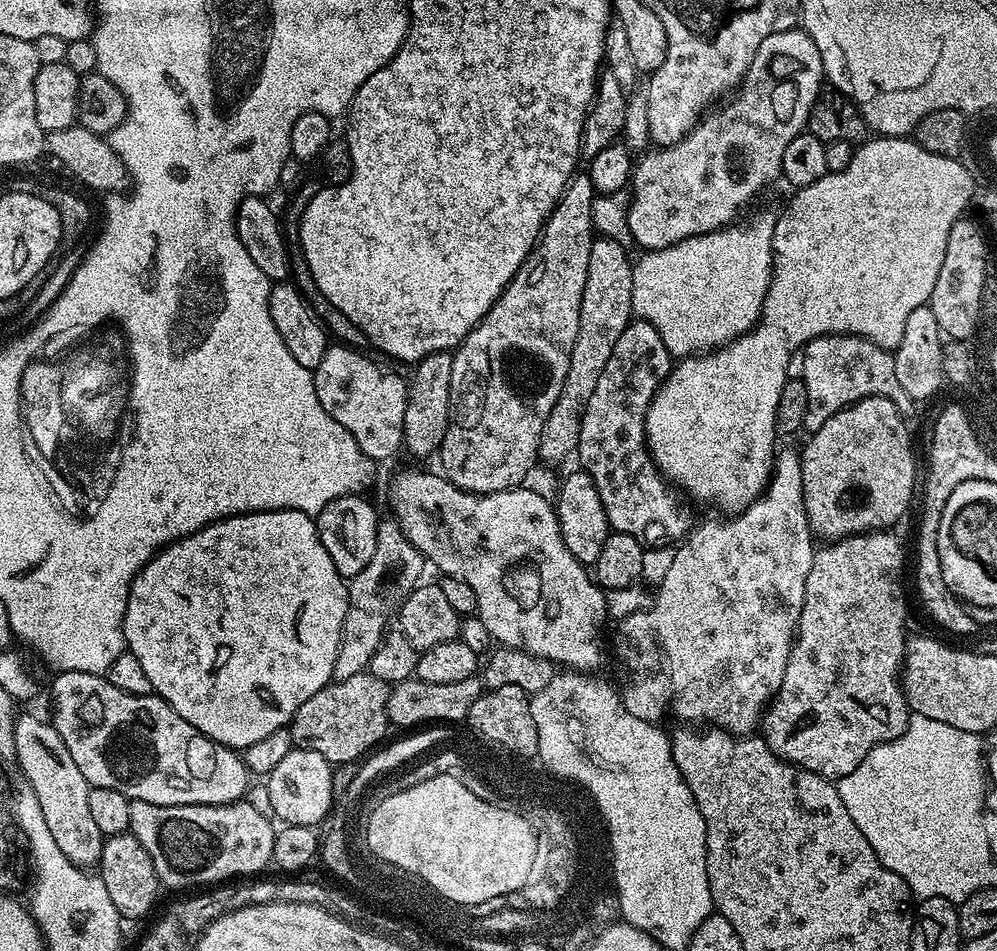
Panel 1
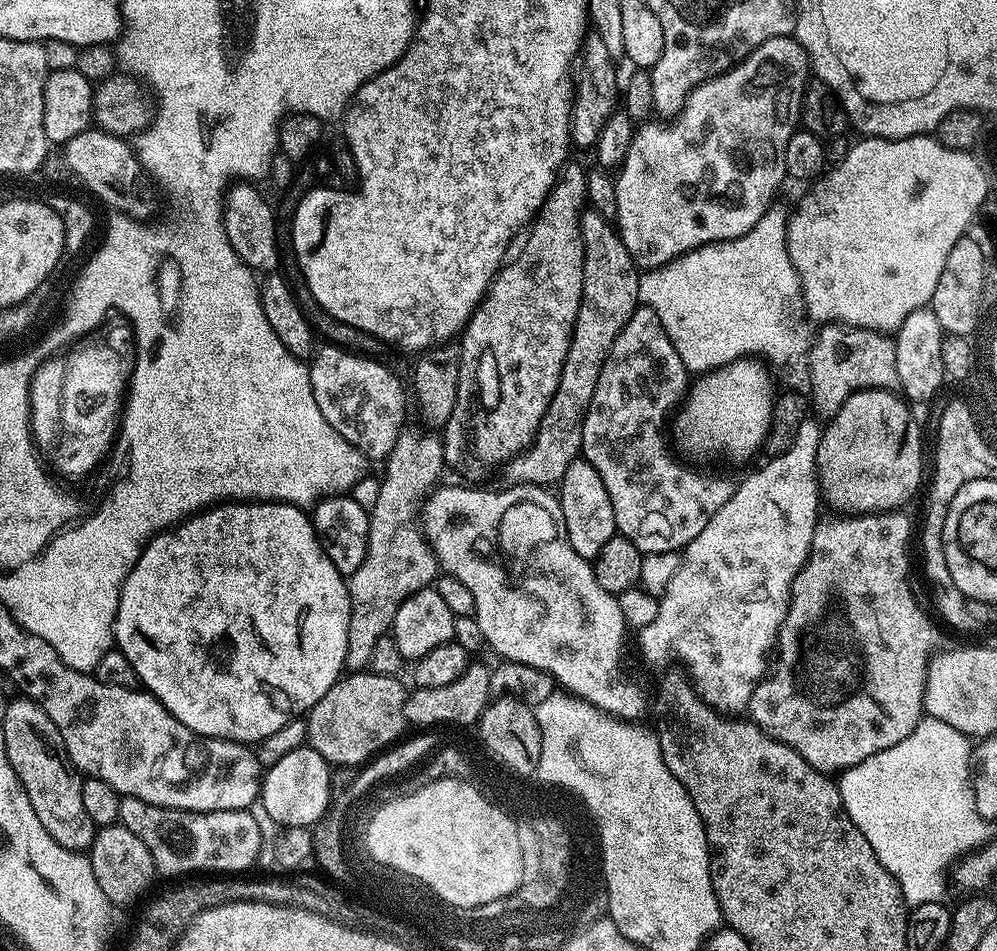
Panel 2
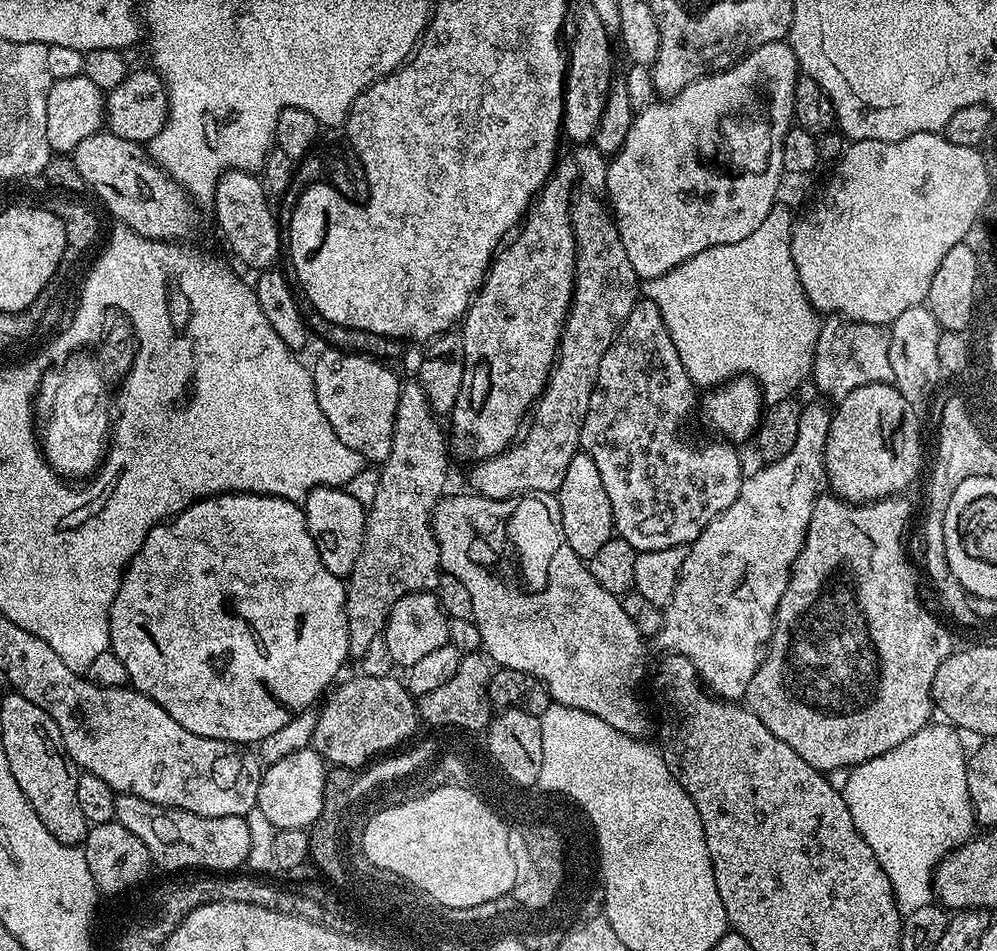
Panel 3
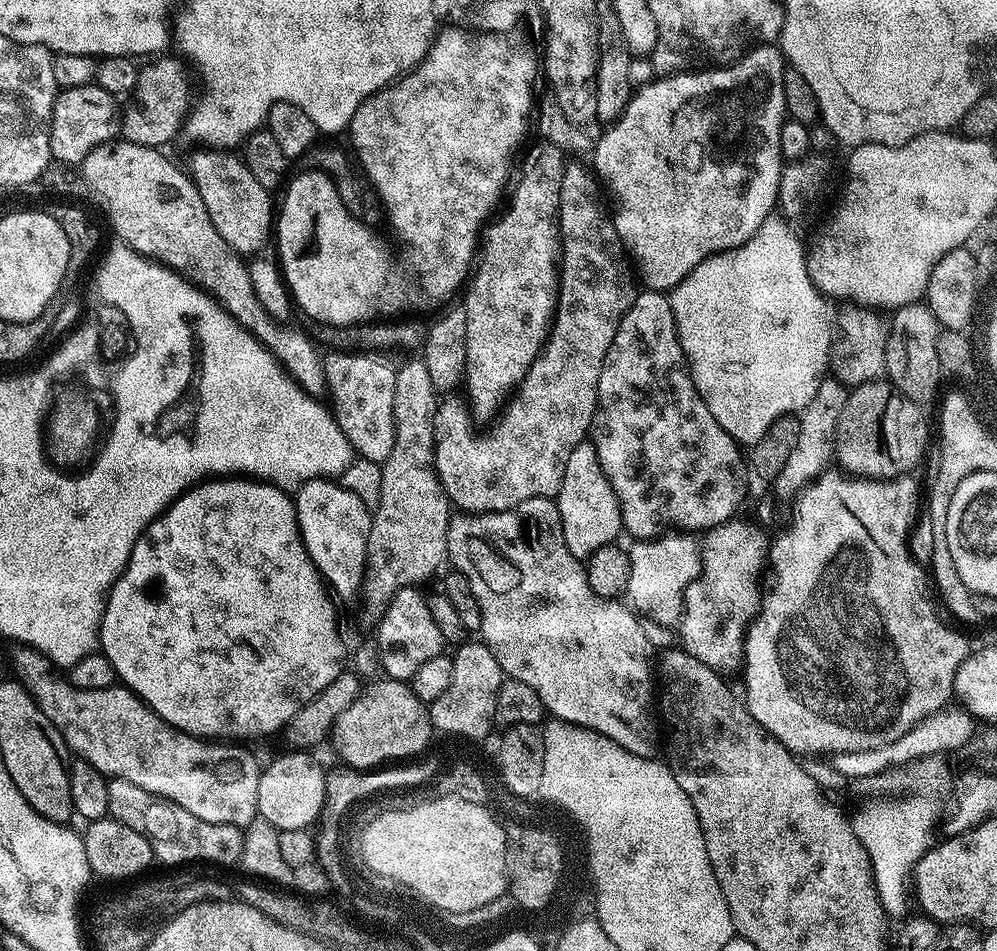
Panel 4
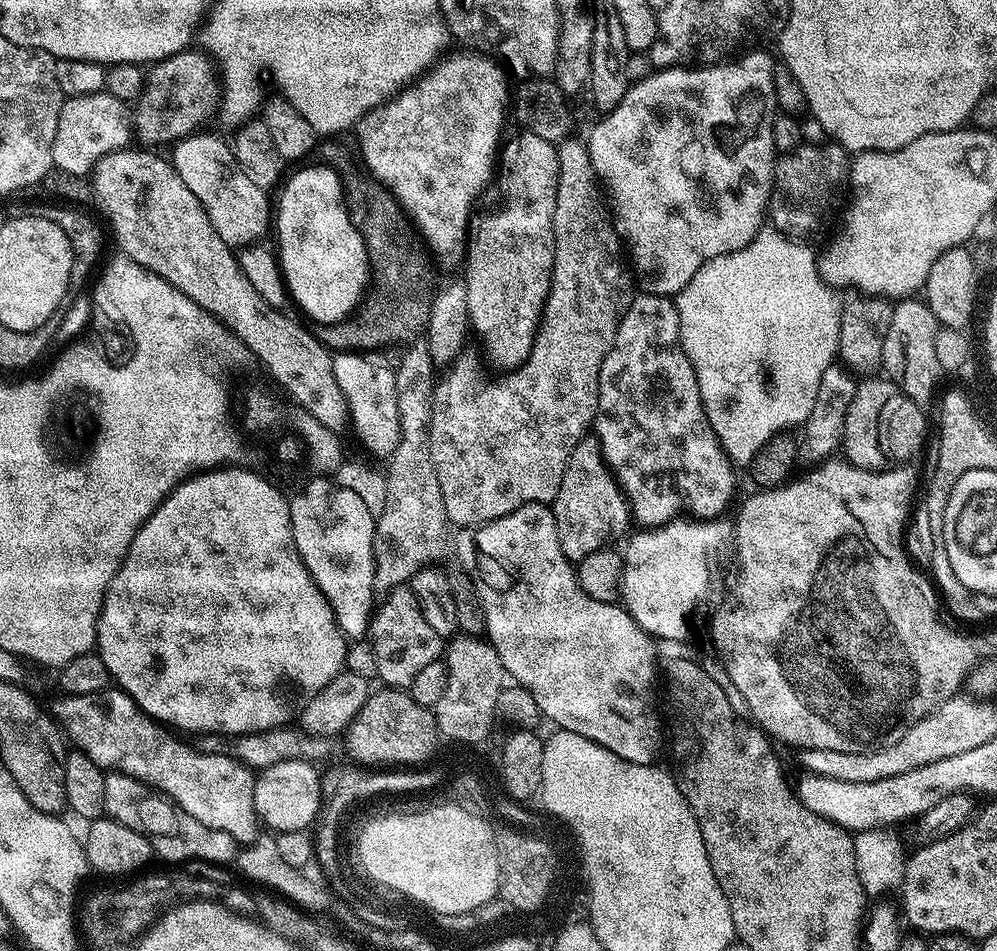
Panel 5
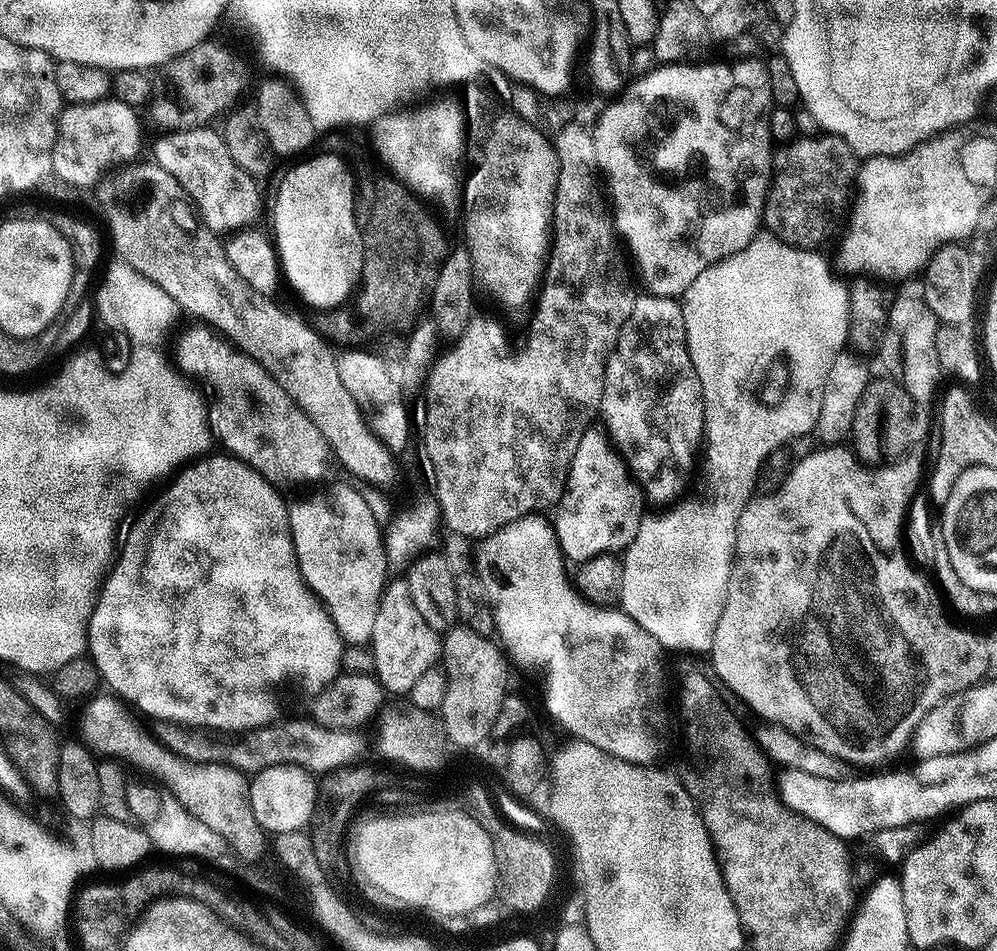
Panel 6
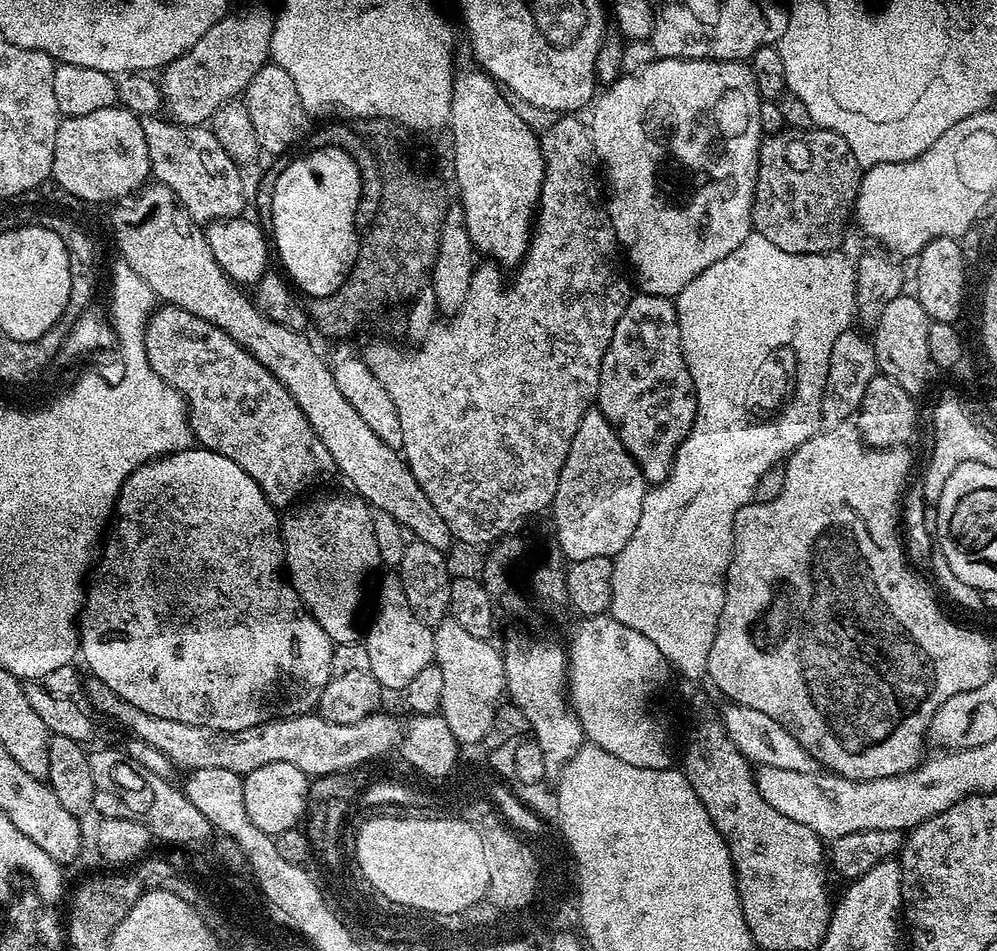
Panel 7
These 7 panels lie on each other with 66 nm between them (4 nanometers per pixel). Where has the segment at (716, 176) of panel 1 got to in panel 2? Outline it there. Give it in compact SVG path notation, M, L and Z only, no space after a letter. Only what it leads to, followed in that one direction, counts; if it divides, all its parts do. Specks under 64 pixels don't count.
M779 36L762 42L753 52L748 53L735 66L715 76L713 80L707 80L695 88L688 101L684 103L684 109L680 115L671 122L660 122L664 124L652 124L644 122L635 129L630 150L626 154L624 163L620 165L615 173L616 181L616 214L614 217L615 227L620 233L626 250L630 250L630 258L641 269L661 268L669 264L674 258L683 256L694 248L701 248L703 244L714 244L718 240L733 240L742 234L746 234L762 218L764 211L772 207L776 191L780 183L786 180L784 171L784 159L786 158L786 142L798 130L802 120L802 109L804 107L804 90L810 79L810 65L804 48L792 36Z

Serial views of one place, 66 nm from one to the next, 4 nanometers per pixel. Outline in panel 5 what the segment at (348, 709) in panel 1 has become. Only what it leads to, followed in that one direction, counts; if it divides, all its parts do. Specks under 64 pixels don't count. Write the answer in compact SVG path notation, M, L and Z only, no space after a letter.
M387 686L373 691L348 724L348 752L357 765L390 764L386 766L420 766L432 756L438 741L433 709L418 706L407 691Z

